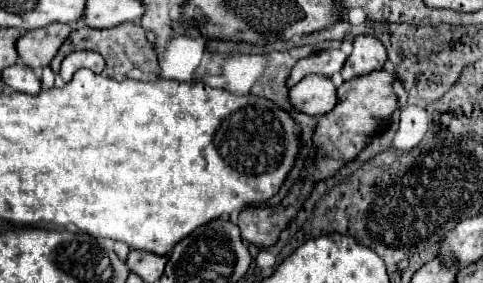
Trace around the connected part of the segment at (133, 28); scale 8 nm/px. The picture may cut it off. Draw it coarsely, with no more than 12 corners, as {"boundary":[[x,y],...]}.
{"boundary":[[138,23],[80,27],[50,67],[78,49],[98,51],[110,77],[158,73],[154,45]]}

